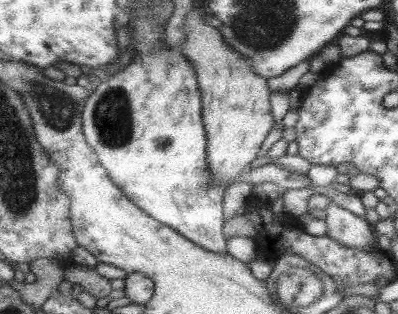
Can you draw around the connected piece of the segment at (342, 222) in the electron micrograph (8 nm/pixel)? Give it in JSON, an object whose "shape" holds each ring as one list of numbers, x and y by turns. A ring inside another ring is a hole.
{"shape":[[329,201,325,207,325,235,349,249,376,249,376,239,371,226,365,218,361,218,349,210]]}

